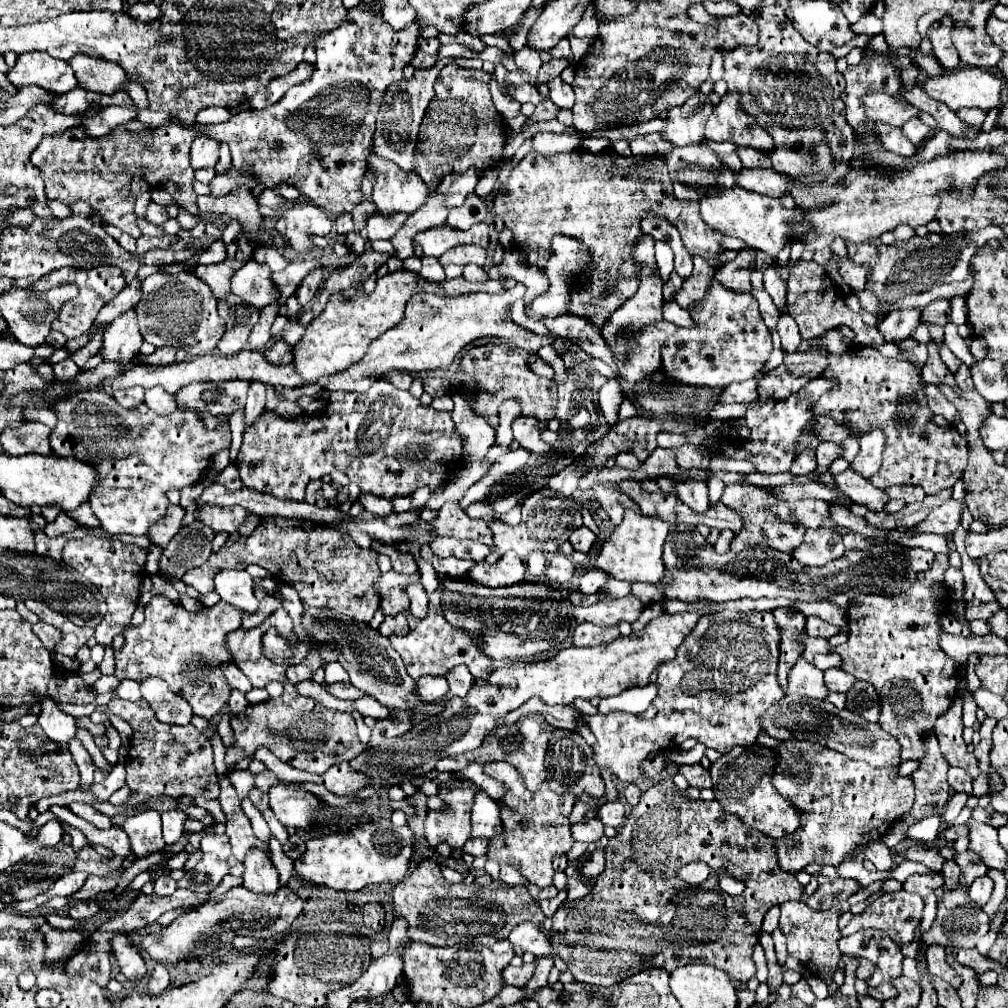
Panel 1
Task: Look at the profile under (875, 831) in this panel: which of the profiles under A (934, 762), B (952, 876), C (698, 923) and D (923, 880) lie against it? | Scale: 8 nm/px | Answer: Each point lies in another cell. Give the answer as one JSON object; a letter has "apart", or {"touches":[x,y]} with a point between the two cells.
{"A":{"touches":[914,798]},"B":"apart","C":{"touches":[778,860]},"D":"apart"}

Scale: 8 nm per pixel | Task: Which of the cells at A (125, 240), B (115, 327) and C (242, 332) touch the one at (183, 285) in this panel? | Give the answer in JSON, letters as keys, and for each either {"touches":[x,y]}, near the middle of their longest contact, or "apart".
{"A":"apart","B":{"touches":[137,324]},"C":{"touches":[223,322]}}

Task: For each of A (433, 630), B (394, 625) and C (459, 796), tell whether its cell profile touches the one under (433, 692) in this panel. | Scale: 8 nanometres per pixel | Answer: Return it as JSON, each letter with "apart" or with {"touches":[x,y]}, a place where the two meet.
{"A":{"touches":[431,674]},"B":"apart","C":"apart"}

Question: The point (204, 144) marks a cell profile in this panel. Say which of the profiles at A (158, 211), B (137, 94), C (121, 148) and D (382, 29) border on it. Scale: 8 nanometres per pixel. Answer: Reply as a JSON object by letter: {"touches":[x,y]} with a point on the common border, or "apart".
{"A":"apart","B":"apart","C":{"touches":[189,154]},"D":{"touches":[213,138]}}

